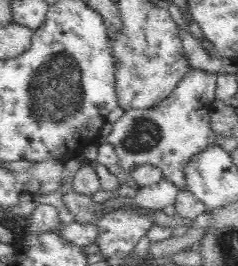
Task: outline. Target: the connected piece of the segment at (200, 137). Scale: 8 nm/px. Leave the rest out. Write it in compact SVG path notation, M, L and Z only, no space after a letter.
M186 53L185 59L187 70L167 98L151 108L124 111L123 116L113 123L109 136L100 136L97 142L113 146L121 165L129 172L138 164L155 165L162 171L162 178L172 182L179 191L190 191L185 168L191 164L191 160L209 146L217 146L217 135L210 123L211 112L205 103L214 99L218 74L193 67Z

